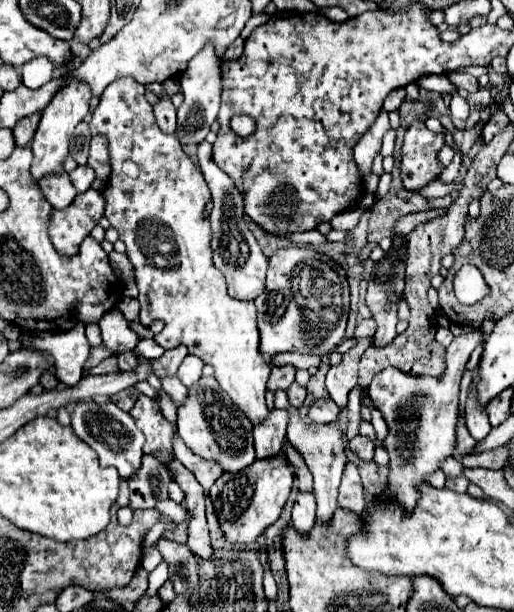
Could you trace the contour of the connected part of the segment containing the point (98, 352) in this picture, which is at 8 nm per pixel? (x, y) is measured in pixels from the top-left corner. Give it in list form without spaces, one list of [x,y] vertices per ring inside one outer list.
[[[101,345],[101,347],[93,347],[91,349],[91,355],[89,355],[89,359],[87,359],[87,363],[85,363],[85,367],[95,367],[95,365],[99,365],[105,357],[109,357],[111,353]]]

